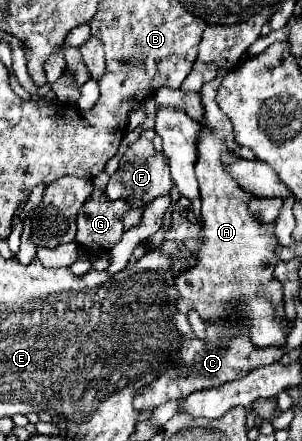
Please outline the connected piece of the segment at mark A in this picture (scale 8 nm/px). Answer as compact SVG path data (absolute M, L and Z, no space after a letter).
M227 71L219 73L217 79L209 81L201 89L207 129L201 129L199 133L199 143L197 143L199 159L195 165L195 173L199 179L199 189L203 199L203 209L201 209L203 245L199 249L197 265L187 273L181 273L175 281L177 289L175 307L181 313L195 309L205 321L209 321L213 315L225 315L237 311L245 317L245 323L249 325L251 331L251 341L257 347L283 345L285 329L281 317L277 317L283 311L283 287L279 285L279 281L273 279L273 269L277 265L275 247L279 245L273 235L275 225L273 223L263 225L253 219L253 213L247 209L247 201L253 195L245 193L237 185L237 181L229 177L229 173L221 163L221 153L235 151L237 147L231 131L231 121L215 103L217 87L225 73Z

